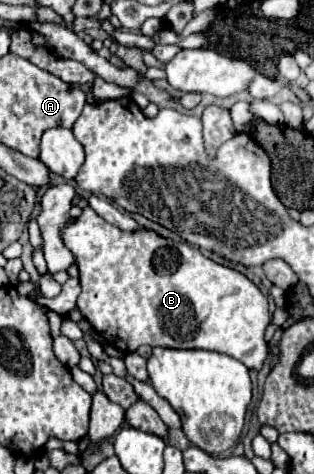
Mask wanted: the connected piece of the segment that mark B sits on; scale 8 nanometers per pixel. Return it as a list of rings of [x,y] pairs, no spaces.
[[[86,207],[82,211],[80,217],[76,219],[70,219],[68,225],[64,227],[64,231],[60,233],[64,245],[72,251],[72,255],[76,257],[76,265],[80,269],[80,285],[82,285],[82,293],[78,295],[78,311],[82,313],[84,319],[88,319],[88,323],[94,327],[94,331],[98,331],[100,335],[104,335],[104,339],[114,345],[118,351],[122,353],[134,353],[138,347],[142,345],[150,345],[150,347],[164,347],[164,349],[210,349],[210,351],[218,351],[218,353],[224,353],[224,355],[230,355],[238,361],[242,361],[248,369],[260,369],[268,357],[268,343],[264,341],[264,331],[270,323],[270,311],[268,311],[268,299],[266,295],[262,295],[262,291],[248,279],[244,277],[242,273],[230,269],[230,267],[224,267],[224,265],[218,265],[214,263],[212,259],[204,257],[198,249],[190,247],[188,243],[184,241],[172,241],[172,239],[164,239],[160,237],[156,231],[152,229],[138,229],[138,231],[122,231],[120,227],[116,225],[110,225],[106,221],[102,221],[102,217],[98,217],[90,207]]]

